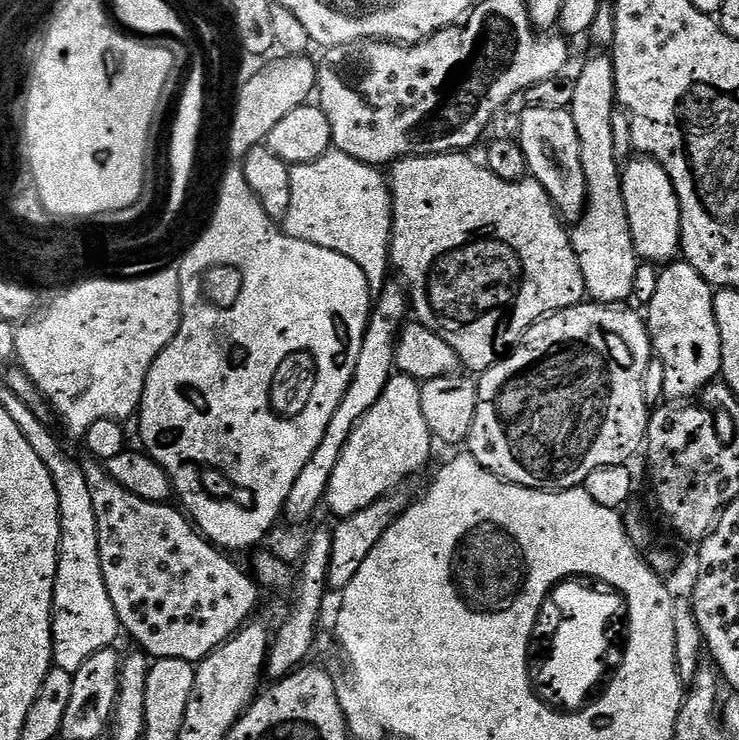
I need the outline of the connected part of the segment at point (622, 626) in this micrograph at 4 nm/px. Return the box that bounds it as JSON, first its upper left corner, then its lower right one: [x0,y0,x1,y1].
[523,572,632,692]

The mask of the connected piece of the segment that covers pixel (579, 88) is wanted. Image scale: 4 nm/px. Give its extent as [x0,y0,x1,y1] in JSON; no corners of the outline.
[570,55,638,306]

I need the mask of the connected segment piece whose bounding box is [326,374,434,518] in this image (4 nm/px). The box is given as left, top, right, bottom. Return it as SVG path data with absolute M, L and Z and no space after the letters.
M393 374L390 382L386 382L386 390L382 390L382 398L378 398L358 426L354 426L342 450L342 458L338 458L338 466L334 466L326 493L326 508L328 504L336 518L366 510L366 506L399 489L407 476L427 466L432 456L434 437L422 414L420 385L419 380Z

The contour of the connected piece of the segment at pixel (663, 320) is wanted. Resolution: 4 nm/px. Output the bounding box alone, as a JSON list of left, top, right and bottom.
[646,262,722,402]

